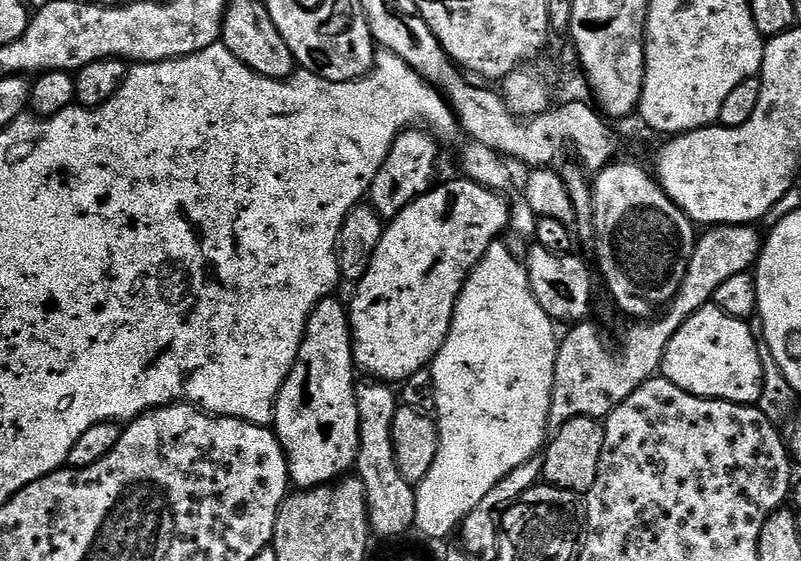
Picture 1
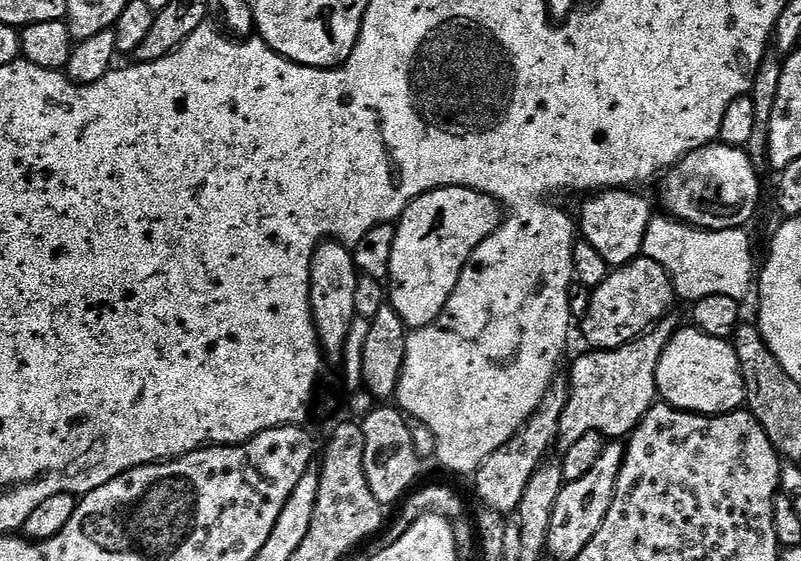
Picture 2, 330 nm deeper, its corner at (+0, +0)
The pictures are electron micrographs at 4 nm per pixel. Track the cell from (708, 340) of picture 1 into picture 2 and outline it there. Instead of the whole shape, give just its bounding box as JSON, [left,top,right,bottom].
[656,326,746,416]

